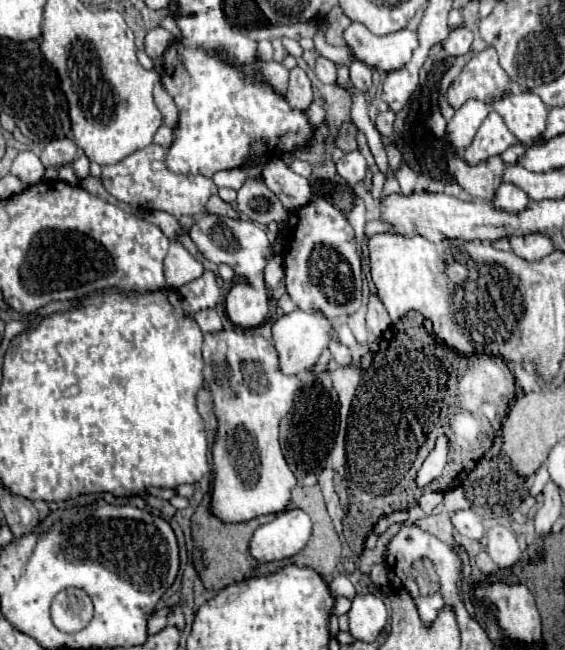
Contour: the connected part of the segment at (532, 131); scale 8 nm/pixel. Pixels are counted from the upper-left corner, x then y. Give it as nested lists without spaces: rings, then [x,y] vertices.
[[[517,92],[505,94],[499,100],[491,102],[493,110],[505,120],[507,128],[521,138],[523,144],[539,144],[537,134],[545,130],[545,114],[547,108],[543,106],[541,98],[533,92]]]

